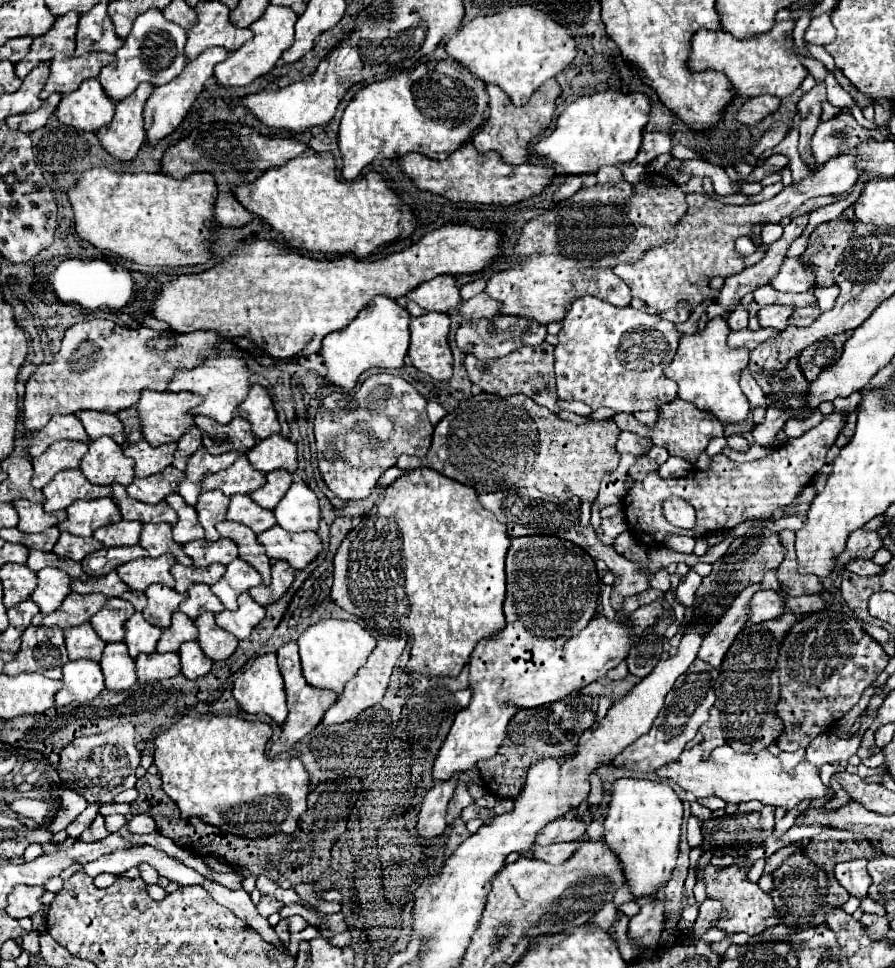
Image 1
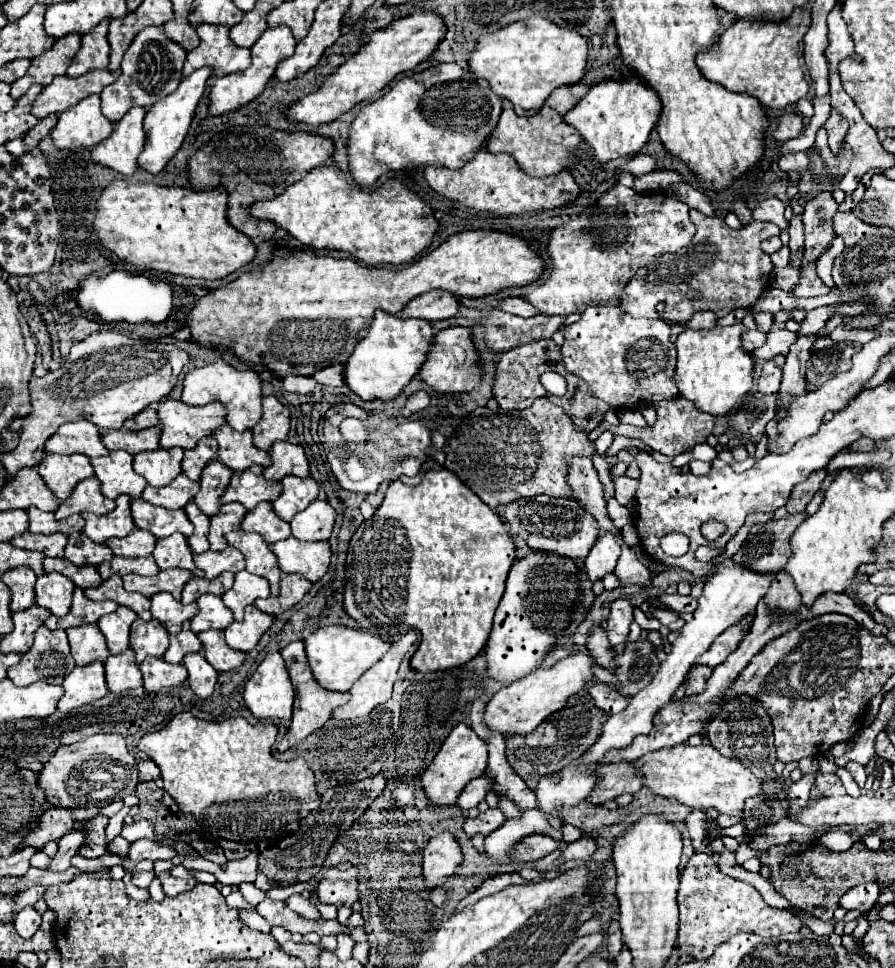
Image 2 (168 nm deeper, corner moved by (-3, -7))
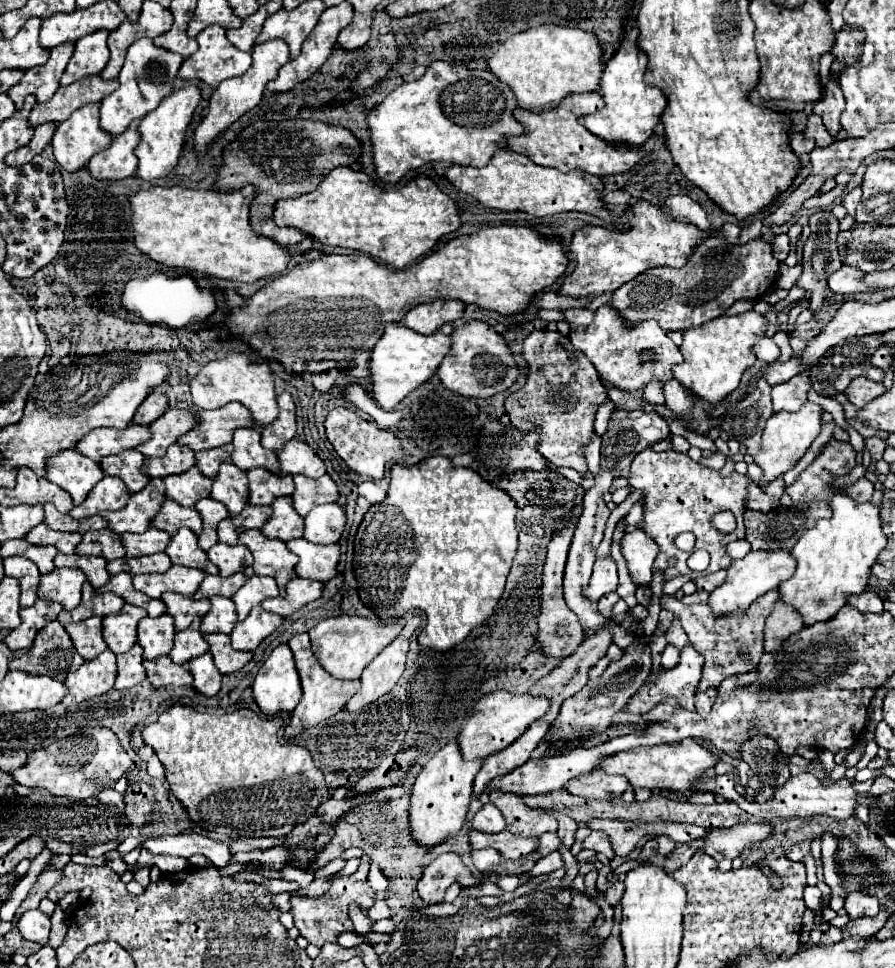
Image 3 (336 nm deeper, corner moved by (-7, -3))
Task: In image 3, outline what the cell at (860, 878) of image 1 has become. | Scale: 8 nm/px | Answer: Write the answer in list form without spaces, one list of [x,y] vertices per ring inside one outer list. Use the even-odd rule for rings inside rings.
[[[863,891],[849,893],[845,899],[845,909],[849,919],[859,919],[859,917],[875,917],[879,913],[877,899],[871,895],[865,895]]]

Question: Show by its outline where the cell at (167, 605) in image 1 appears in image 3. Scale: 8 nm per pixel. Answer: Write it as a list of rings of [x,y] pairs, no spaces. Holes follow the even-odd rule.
[[[165,593],[161,599],[167,605],[167,613],[175,619],[177,631],[187,629],[195,617],[203,617],[211,609],[209,599],[195,601],[193,597],[185,597],[185,595],[177,595],[177,593]]]

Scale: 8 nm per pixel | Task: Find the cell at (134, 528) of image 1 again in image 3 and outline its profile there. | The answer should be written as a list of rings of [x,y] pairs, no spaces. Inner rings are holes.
[[[149,527],[141,535],[125,533],[121,537],[123,537],[123,545],[127,549],[127,557],[143,557],[143,555],[153,555],[153,553],[165,551],[165,547],[171,541],[171,535],[157,527]]]

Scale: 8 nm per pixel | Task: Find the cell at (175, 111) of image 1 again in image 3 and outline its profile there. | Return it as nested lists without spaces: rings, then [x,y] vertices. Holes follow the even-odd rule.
[[[189,85],[189,87],[179,89],[179,91],[171,93],[169,97],[165,97],[155,111],[151,111],[149,115],[145,115],[139,121],[137,131],[141,135],[141,141],[135,147],[135,155],[139,157],[139,167],[137,167],[137,177],[139,179],[153,181],[153,179],[167,177],[169,171],[177,165],[181,149],[183,149],[187,125],[189,125],[189,121],[193,117],[193,111],[199,105],[199,101],[201,101],[199,89],[195,85]]]

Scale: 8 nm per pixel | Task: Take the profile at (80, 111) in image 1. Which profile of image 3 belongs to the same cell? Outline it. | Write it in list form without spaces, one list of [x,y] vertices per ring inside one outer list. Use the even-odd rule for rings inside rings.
[[[89,103],[57,125],[51,147],[55,161],[63,169],[79,171],[111,141],[113,137],[99,127],[99,103]]]

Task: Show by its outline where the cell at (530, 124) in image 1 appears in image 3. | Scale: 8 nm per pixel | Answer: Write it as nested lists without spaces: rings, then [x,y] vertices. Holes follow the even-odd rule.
[[[599,93],[569,95],[559,103],[559,107],[551,111],[541,111],[541,113],[533,113],[533,111],[517,107],[515,119],[523,123],[529,133],[521,137],[511,137],[509,147],[511,151],[525,153],[537,165],[553,167],[563,173],[573,171],[573,169],[581,169],[589,175],[599,175],[599,177],[627,173],[633,165],[637,165],[645,157],[645,151],[641,147],[627,147],[625,143],[605,143],[603,139],[589,133],[583,125],[579,125],[579,117],[595,113],[601,107],[605,105]]]

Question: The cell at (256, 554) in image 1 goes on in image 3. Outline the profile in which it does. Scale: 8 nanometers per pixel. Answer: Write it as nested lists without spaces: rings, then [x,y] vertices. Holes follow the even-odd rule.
[[[245,529],[239,535],[239,543],[249,547],[255,557],[253,573],[273,577],[279,585],[279,595],[285,595],[285,585],[295,573],[297,555],[293,555],[283,541],[261,535],[259,529]]]

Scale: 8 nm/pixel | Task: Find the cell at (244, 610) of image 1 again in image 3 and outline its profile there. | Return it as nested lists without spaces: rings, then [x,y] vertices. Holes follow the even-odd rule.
[[[261,605],[253,607],[245,621],[239,621],[231,633],[231,645],[241,651],[255,651],[257,645],[269,637],[283,623],[281,615],[265,611]]]

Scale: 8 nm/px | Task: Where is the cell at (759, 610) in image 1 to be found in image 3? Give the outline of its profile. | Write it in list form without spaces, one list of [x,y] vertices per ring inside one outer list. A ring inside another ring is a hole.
[[[687,645],[681,651],[681,661],[673,669],[663,669],[655,679],[647,679],[645,685],[627,701],[625,711],[643,715],[651,711],[663,697],[675,697],[681,707],[695,709],[695,687],[701,679],[703,657]]]

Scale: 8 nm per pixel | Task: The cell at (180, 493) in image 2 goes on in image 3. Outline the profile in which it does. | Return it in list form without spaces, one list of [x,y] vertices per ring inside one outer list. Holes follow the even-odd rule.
[[[191,467],[189,471],[179,475],[169,475],[163,481],[167,487],[167,497],[183,507],[193,507],[199,499],[209,497],[213,483],[211,479],[201,475],[199,467]]]

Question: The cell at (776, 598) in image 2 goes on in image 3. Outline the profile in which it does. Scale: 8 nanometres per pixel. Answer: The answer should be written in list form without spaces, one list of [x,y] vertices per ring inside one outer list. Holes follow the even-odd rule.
[[[777,601],[773,613],[769,615],[765,623],[765,653],[781,653],[783,643],[789,639],[789,635],[795,635],[801,631],[803,621],[801,615],[791,605],[785,605]]]

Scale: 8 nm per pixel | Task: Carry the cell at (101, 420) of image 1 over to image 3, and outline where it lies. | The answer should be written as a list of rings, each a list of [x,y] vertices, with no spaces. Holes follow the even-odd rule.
[[[167,409],[155,423],[151,423],[153,437],[137,449],[145,457],[163,457],[167,447],[199,423],[195,409]]]

